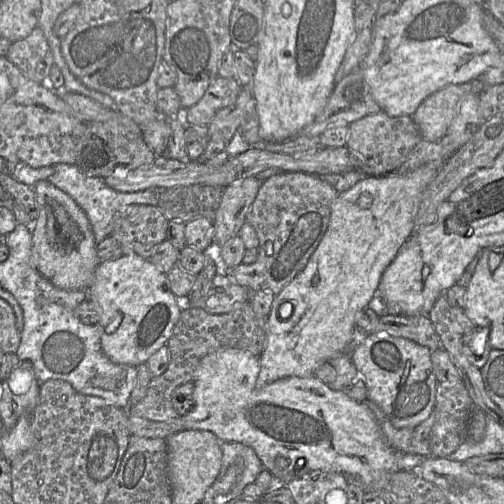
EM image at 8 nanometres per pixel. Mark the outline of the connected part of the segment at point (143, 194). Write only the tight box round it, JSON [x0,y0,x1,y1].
[48,164,161,244]

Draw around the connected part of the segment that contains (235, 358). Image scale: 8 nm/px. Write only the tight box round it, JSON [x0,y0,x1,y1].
[129,348,398,485]

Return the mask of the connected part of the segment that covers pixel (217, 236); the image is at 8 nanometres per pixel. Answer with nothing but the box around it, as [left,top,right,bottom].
[212,176,262,247]

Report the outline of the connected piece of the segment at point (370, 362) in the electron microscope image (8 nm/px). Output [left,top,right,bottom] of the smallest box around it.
[350,333,438,429]

